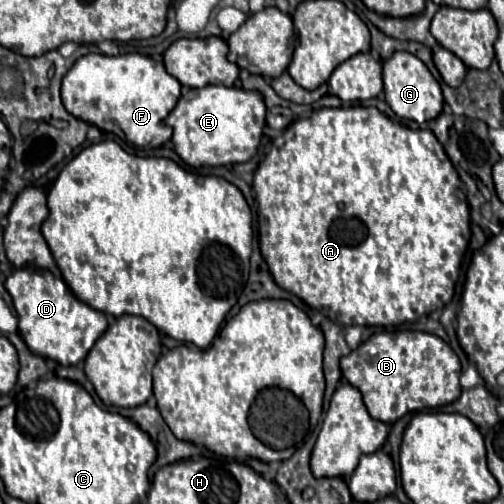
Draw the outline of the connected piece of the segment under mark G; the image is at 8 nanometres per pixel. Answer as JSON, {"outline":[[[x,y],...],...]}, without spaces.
{"outline":[[[406,51],[394,53],[390,59],[384,61],[382,75],[384,75],[384,99],[398,117],[412,119],[422,125],[440,115],[442,105],[444,105],[440,83],[432,77],[428,67],[418,57],[414,57],[412,53],[406,53]]]}

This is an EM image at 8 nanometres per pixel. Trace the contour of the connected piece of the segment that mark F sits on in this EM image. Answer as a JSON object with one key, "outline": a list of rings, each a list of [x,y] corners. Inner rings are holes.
{"outline":[[[90,53],[80,57],[62,79],[62,103],[70,115],[88,123],[104,125],[106,119],[116,123],[126,139],[134,145],[160,147],[172,137],[172,129],[166,125],[168,113],[174,109],[180,97],[180,83],[174,79],[162,63],[140,53],[128,53],[108,57]]]}

